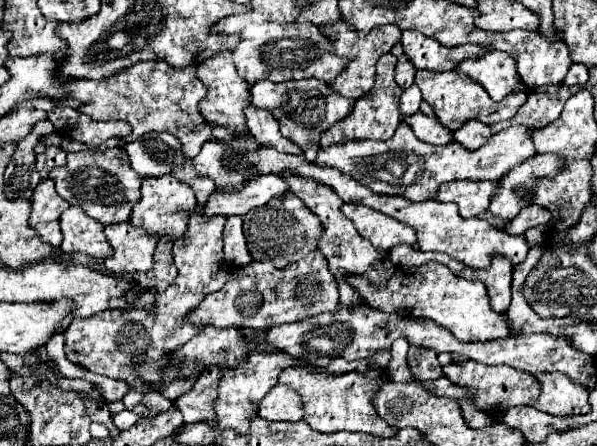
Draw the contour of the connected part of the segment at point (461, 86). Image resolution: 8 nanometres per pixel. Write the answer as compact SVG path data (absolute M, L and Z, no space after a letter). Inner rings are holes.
M417 71L417 77L415 77L415 83L419 85L421 93L423 93L423 99L433 107L437 119L441 119L441 123L451 129L451 131L457 131L463 123L471 121L471 119L479 119L487 125L491 123L497 123L497 121L503 121L503 119L511 119L517 109L525 103L527 99L527 93L529 89L523 89L523 91L515 91L515 95L507 95L507 99L495 103L487 91L483 87L479 87L479 83L471 81L469 77L465 75L457 75L455 71L445 71L445 73L435 73L435 71Z

